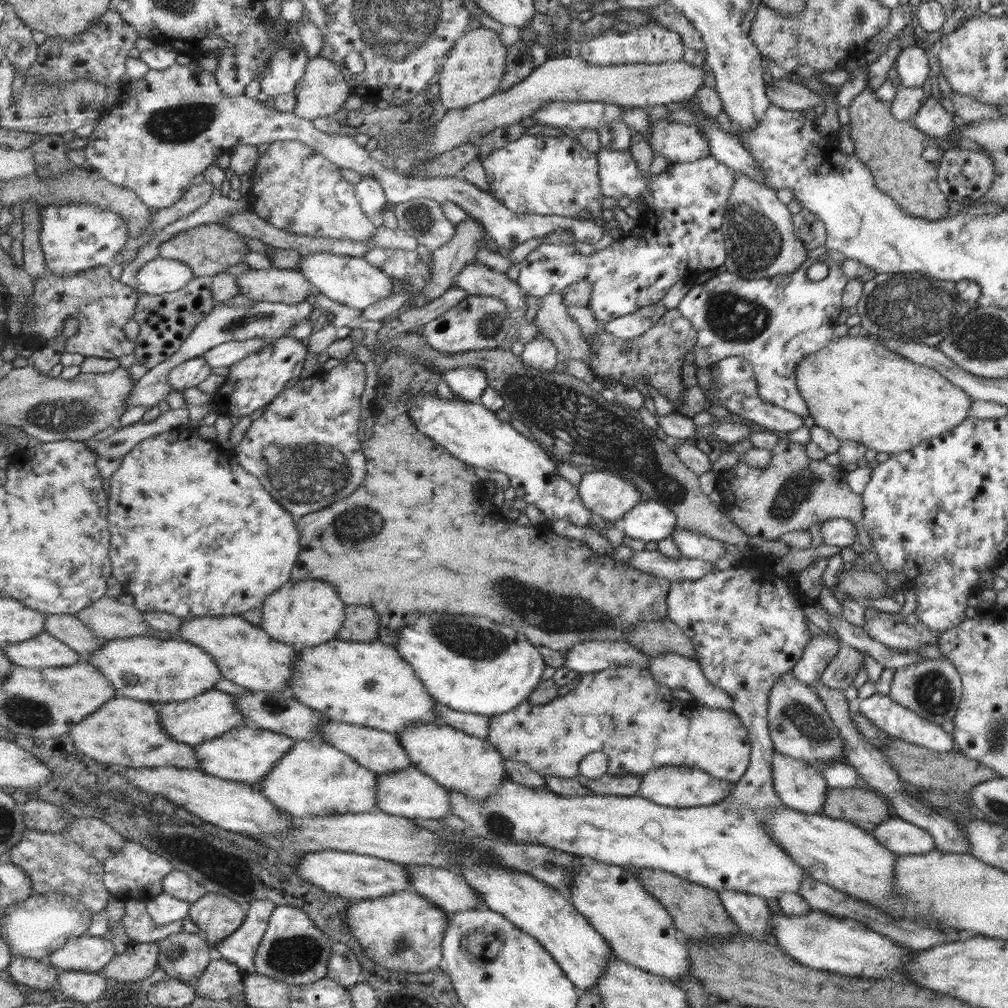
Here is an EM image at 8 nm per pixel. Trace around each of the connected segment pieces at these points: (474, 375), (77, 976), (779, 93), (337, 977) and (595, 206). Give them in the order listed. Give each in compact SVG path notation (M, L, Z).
M452 368L443 373L444 380L451 391L468 402L481 399L489 387L488 376L478 368Z
M65 971L60 973L60 991L70 1000L77 1002L95 1002L107 990L106 977L98 973Z
M787 78L771 81L765 86L768 101L783 110L802 111L822 104L822 98L801 83L793 83Z
M343 942L334 943L332 946L328 968L328 978L347 988L355 987L359 983L361 963L353 950Z
M530 132L509 142L504 148L495 149L482 162L490 184L489 192L515 212L573 218L582 216L586 210L592 212L592 216L601 217L601 214L603 214L601 200L603 200L604 192L601 188L598 154L584 148L577 138L570 138L565 135L559 137L540 136L533 135Z

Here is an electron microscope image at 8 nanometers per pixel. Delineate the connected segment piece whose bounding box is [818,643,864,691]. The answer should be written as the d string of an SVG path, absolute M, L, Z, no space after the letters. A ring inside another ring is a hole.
M842 643L835 656L820 672L820 683L831 690L845 690L861 666L864 666L863 655L858 650Z

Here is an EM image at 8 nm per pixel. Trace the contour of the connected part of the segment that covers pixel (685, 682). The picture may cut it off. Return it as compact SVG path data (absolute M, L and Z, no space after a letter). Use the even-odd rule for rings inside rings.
M677 653L652 657L650 672L661 684L671 689L687 690L693 698L707 708L732 712L732 698L721 688L705 680L697 661Z

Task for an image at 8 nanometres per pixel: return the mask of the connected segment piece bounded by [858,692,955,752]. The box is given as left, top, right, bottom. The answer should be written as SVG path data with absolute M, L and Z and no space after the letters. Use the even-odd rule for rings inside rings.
M875 692L868 698L859 700L858 711L865 716L869 722L872 722L877 728L880 728L883 732L886 732L888 736L893 738L898 738L909 744L922 746L935 752L945 752L951 748L955 748L952 742L952 736L944 732L940 725L933 724L917 716L917 714L911 712L908 708L903 708L900 704L893 702L888 695Z

